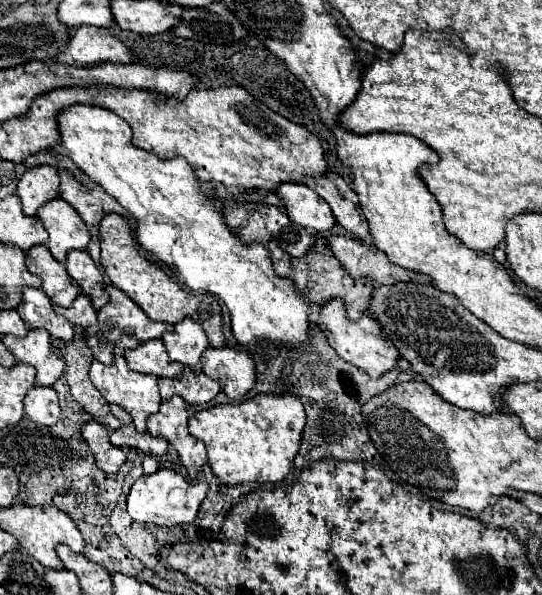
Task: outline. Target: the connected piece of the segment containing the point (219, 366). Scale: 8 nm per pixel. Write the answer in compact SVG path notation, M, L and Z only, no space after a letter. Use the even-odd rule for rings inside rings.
M209 346L201 356L203 374L217 380L229 398L243 398L255 384L255 362L247 352Z

